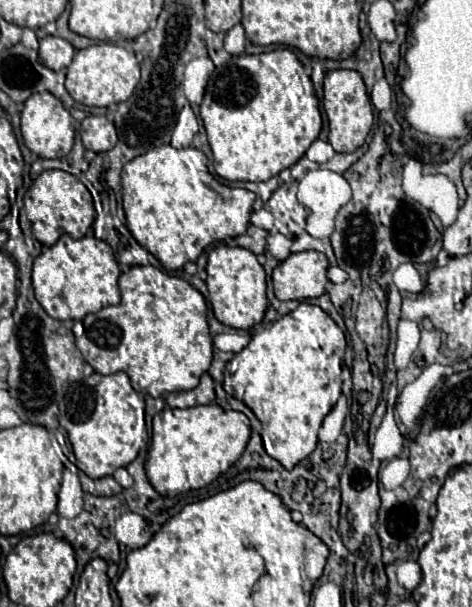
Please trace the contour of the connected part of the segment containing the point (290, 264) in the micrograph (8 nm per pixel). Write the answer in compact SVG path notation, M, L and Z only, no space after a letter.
M306 250L290 254L272 272L272 286L278 300L318 298L326 292L328 260L322 252Z

